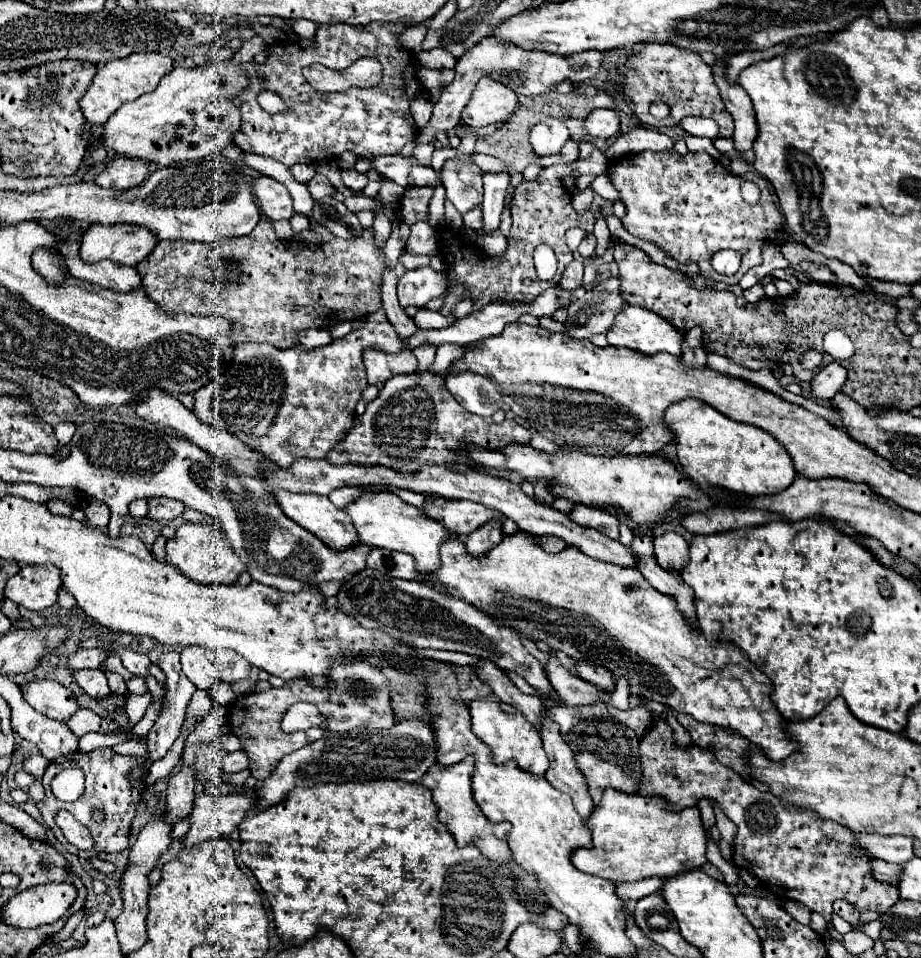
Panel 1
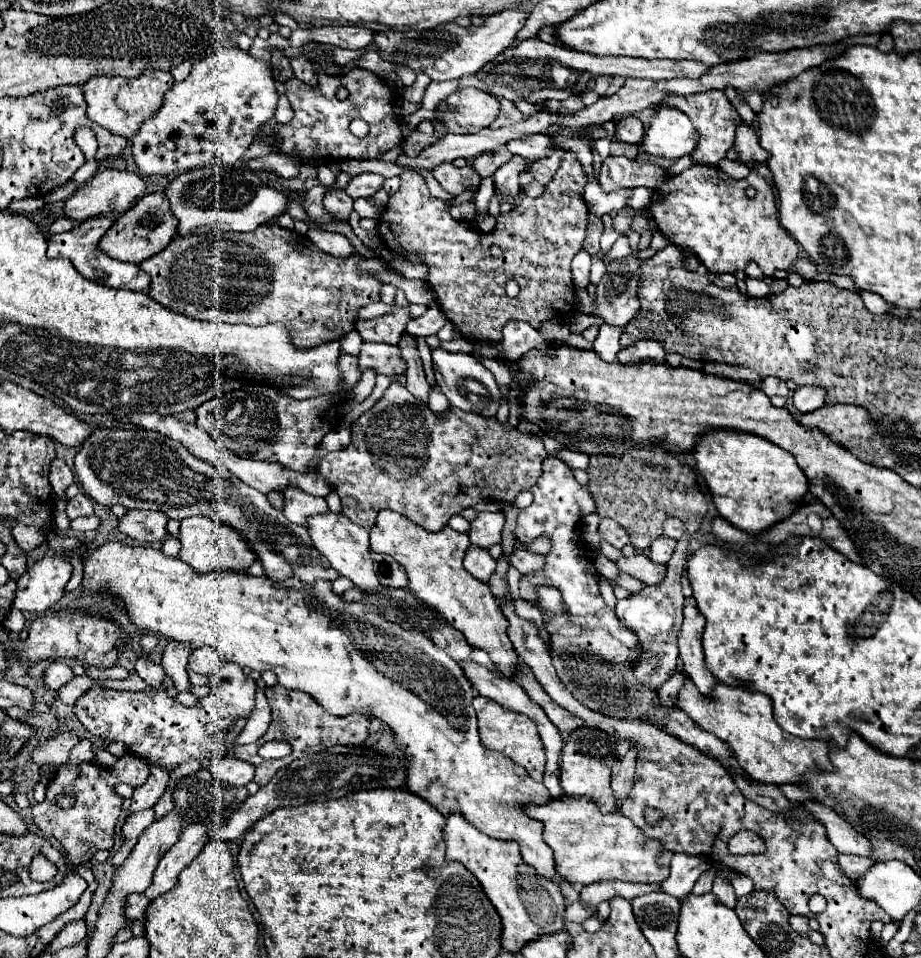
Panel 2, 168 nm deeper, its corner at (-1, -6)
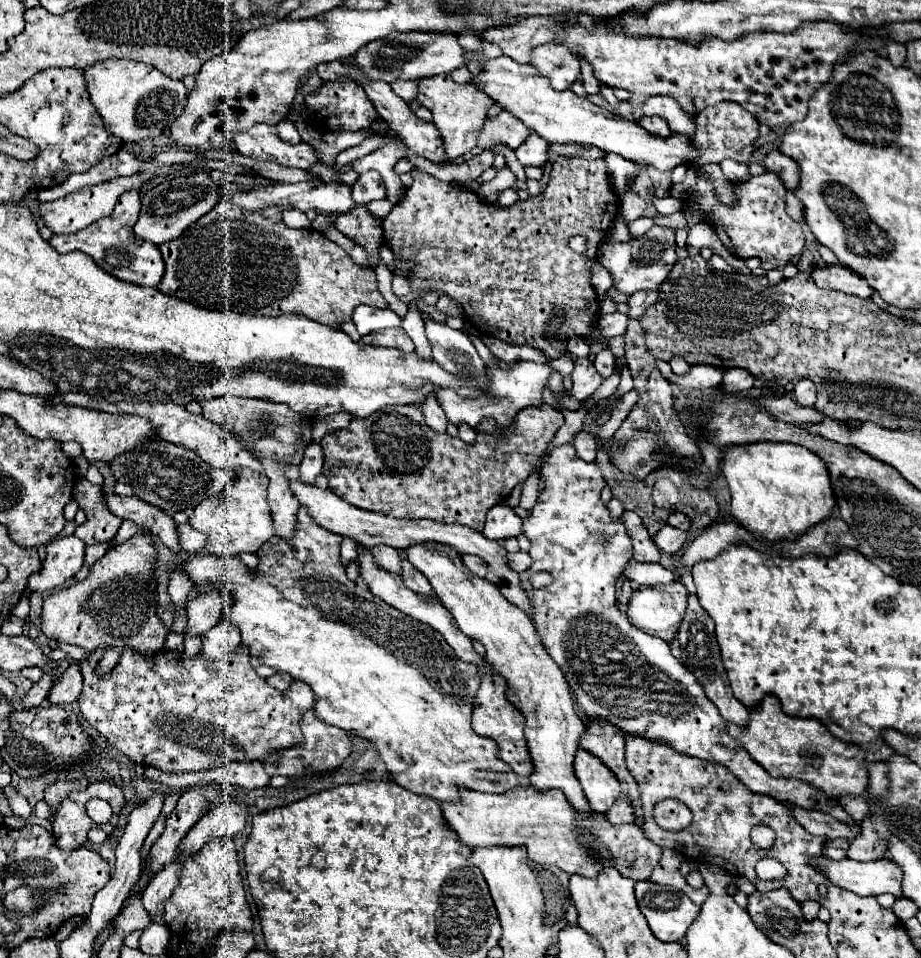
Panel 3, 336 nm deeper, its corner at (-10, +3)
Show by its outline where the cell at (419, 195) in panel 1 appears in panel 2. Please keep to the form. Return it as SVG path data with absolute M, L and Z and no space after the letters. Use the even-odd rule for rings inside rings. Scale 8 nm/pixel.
M565 153L561 167L553 175L553 179L545 185L543 195L531 199L525 197L515 209L507 215L499 215L497 225L491 233L477 233L465 223L455 221L449 215L449 207L445 201L435 199L425 179L419 173L405 171L401 173L401 187L395 195L391 195L385 213L379 219L379 235L383 235L387 247L395 253L421 253L423 263L429 265L427 281L431 283L437 303L447 315L451 323L459 329L459 333L469 341L501 341L501 329L509 319L521 319L529 325L537 327L541 321L555 317L557 313L567 313L573 309L575 287L571 281L571 259L581 251L581 243L585 241L587 231L587 205L583 201L583 187L587 185L587 173L581 167L581 161L575 153ZM491 245L501 247L501 255L491 255ZM515 279L521 287L515 299L507 297L505 283Z

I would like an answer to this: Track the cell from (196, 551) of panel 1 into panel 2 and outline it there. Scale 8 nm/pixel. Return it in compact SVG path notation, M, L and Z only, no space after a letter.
M205 515L183 519L179 541L181 541L181 551L179 551L177 557L183 563L187 563L199 575L211 573L211 571L217 571L217 569L247 571L247 567L255 561L253 551L249 549L249 545L245 543L245 539L237 531L233 531L231 527L219 523L211 517L205 517Z

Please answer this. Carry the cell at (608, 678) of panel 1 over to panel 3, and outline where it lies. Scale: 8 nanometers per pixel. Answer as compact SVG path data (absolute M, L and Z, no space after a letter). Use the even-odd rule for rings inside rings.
M562 444L554 448L552 454L548 456L546 464L540 470L540 480L544 482L544 490L540 492L538 502L532 508L532 514L524 518L524 536L532 544L530 548L532 566L520 574L520 586L522 590L528 592L532 600L534 626L542 638L546 652L560 666L572 688L572 694L578 704L578 714L590 720L604 720L620 728L622 734L646 736L646 740L668 744L680 754L722 764L752 792L774 796L778 802L798 804L806 810L818 808L842 820L844 824L852 824L848 812L838 808L838 804L820 790L814 790L812 786L800 780L772 778L760 764L754 764L754 760L742 748L742 744L726 732L726 724L722 724L724 720L718 714L718 708L714 708L714 704L706 698L694 674L688 672L688 668L684 668L682 662L678 662L672 656L670 646L662 638L650 636L634 628L628 616L618 610L616 580L622 576L626 564L632 560L632 538L624 522L614 520L606 504L601 500L604 474L600 468L596 468L596 462L590 464L584 462L576 454L572 444ZM534 572L548 572L552 576L552 584L542 590L530 588L528 578Z

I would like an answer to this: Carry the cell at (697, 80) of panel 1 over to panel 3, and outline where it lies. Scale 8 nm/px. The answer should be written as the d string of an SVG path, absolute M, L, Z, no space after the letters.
M720 102L716 106L706 108L702 114L696 117L696 136L694 146L702 152L698 160L698 168L712 162L722 162L726 158L732 158L736 162L748 162L750 154L754 152L754 142L758 140L758 122L750 112L742 110L736 102Z

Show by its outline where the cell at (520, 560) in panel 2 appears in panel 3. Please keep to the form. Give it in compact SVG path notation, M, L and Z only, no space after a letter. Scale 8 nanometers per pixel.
M516 552L516 554L508 554L508 564L510 568L514 568L514 572L524 572L530 568L532 560L528 552Z

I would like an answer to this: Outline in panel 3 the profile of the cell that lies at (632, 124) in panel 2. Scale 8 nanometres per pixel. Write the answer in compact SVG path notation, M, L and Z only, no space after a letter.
M642 116L642 118L638 120L638 124L640 124L644 130L648 130L650 134L654 134L654 136L666 138L666 136L672 134L670 128L668 128L668 124L666 124L666 120L662 120L660 116Z

